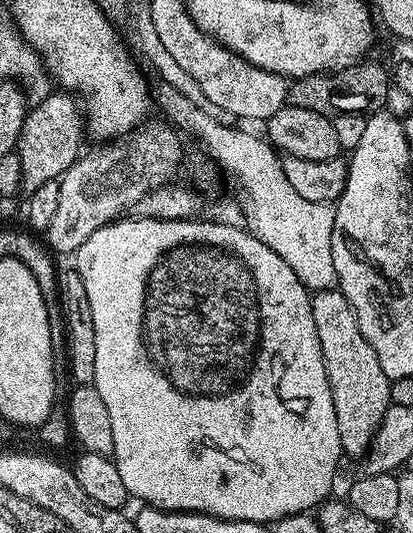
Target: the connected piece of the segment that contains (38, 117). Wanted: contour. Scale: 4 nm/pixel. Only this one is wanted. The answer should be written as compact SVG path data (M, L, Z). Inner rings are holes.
M51 92L40 104L29 107L24 128L20 128L16 152L20 156L22 190L27 195L36 192L40 184L48 184L62 177L83 153L84 110L79 99L69 92Z

